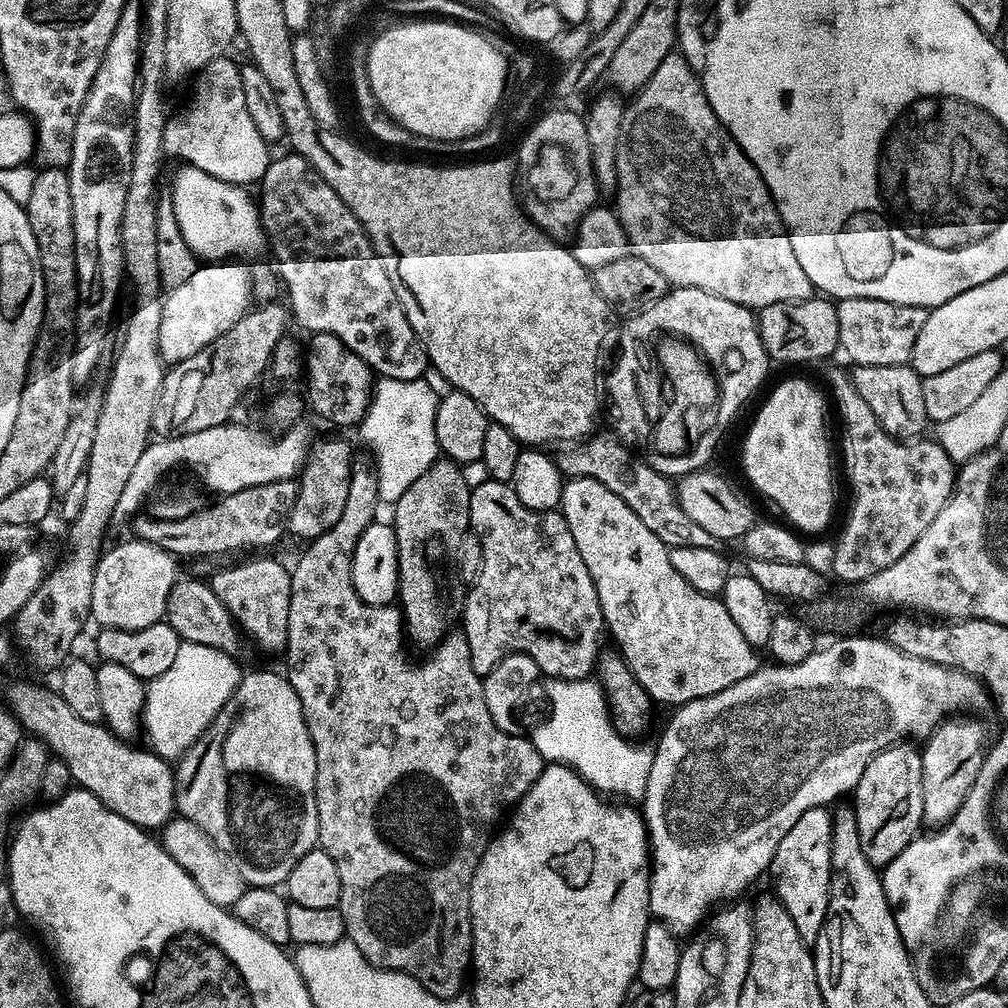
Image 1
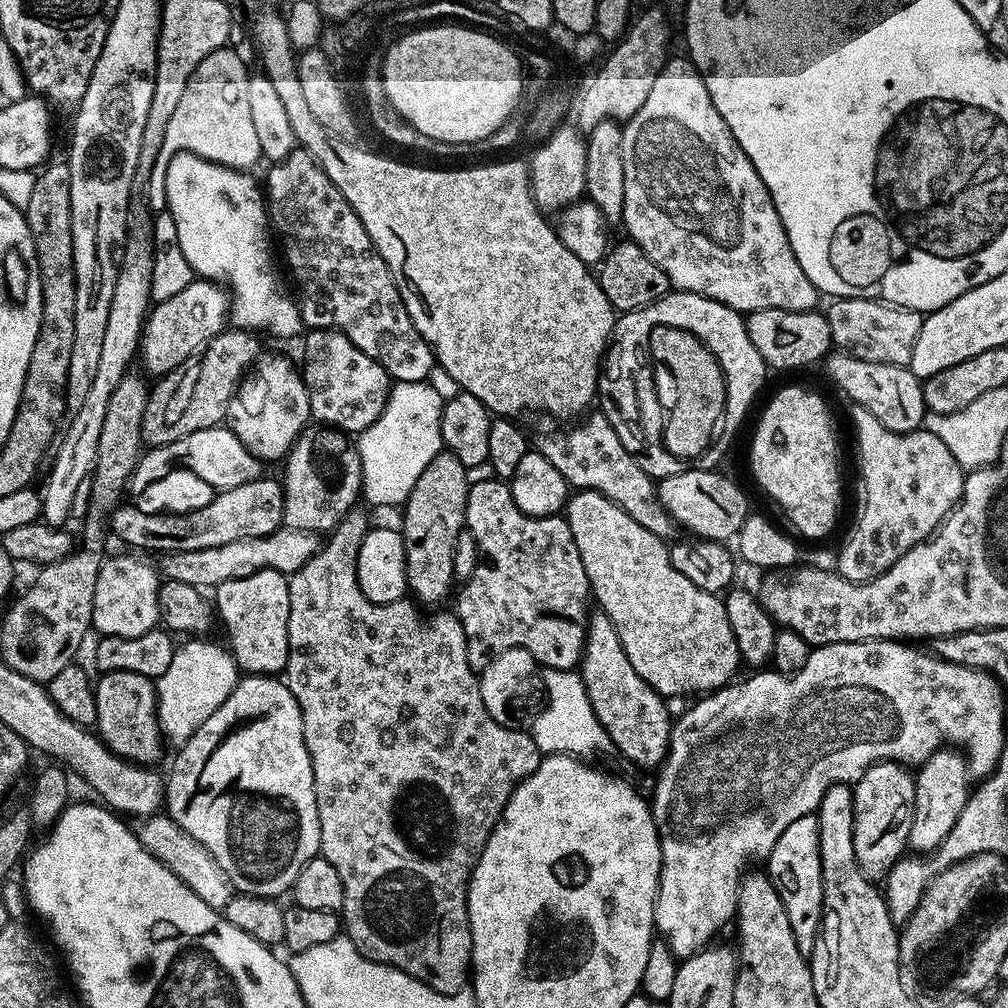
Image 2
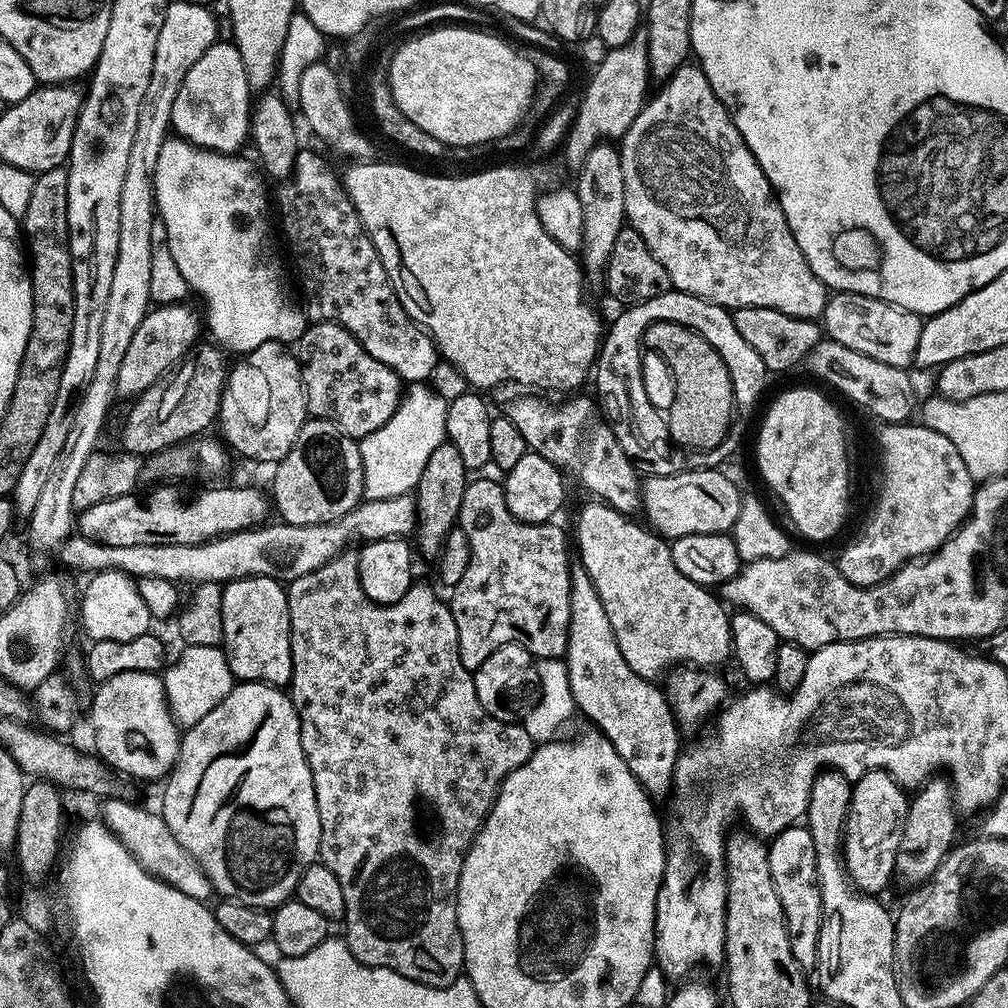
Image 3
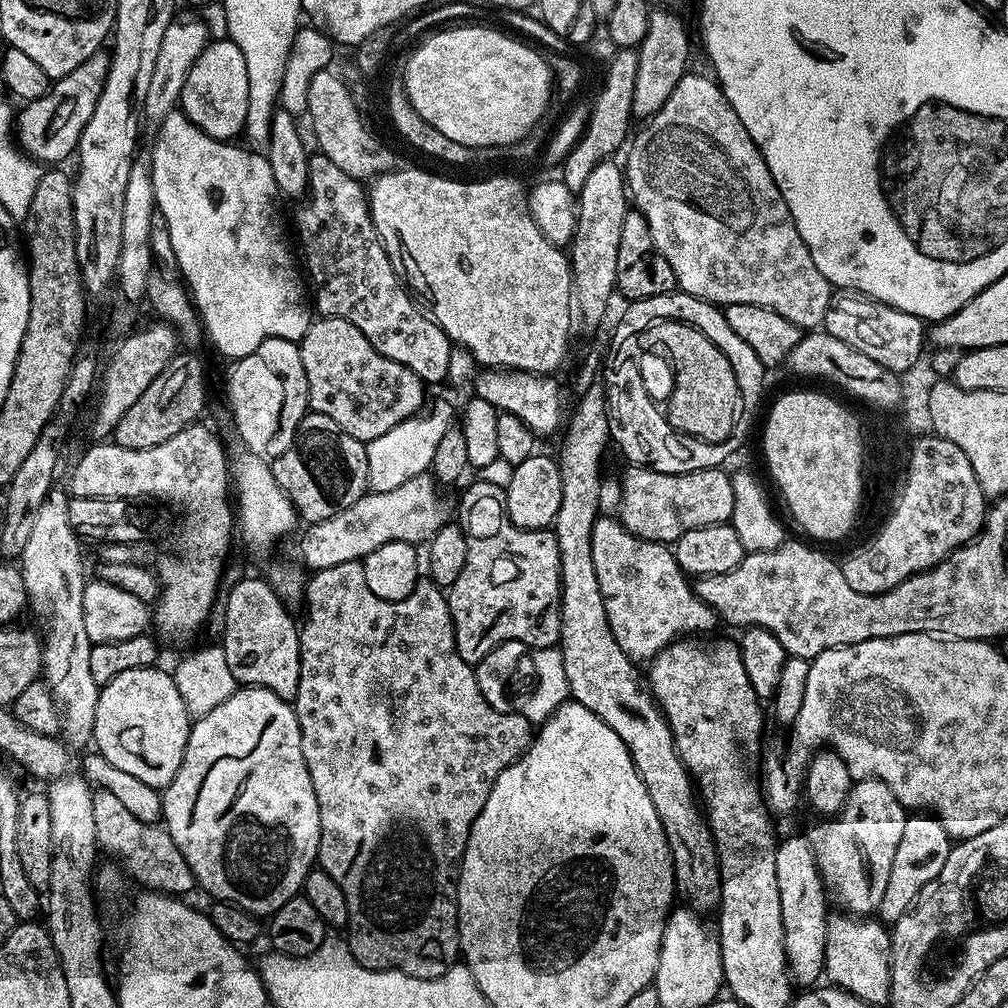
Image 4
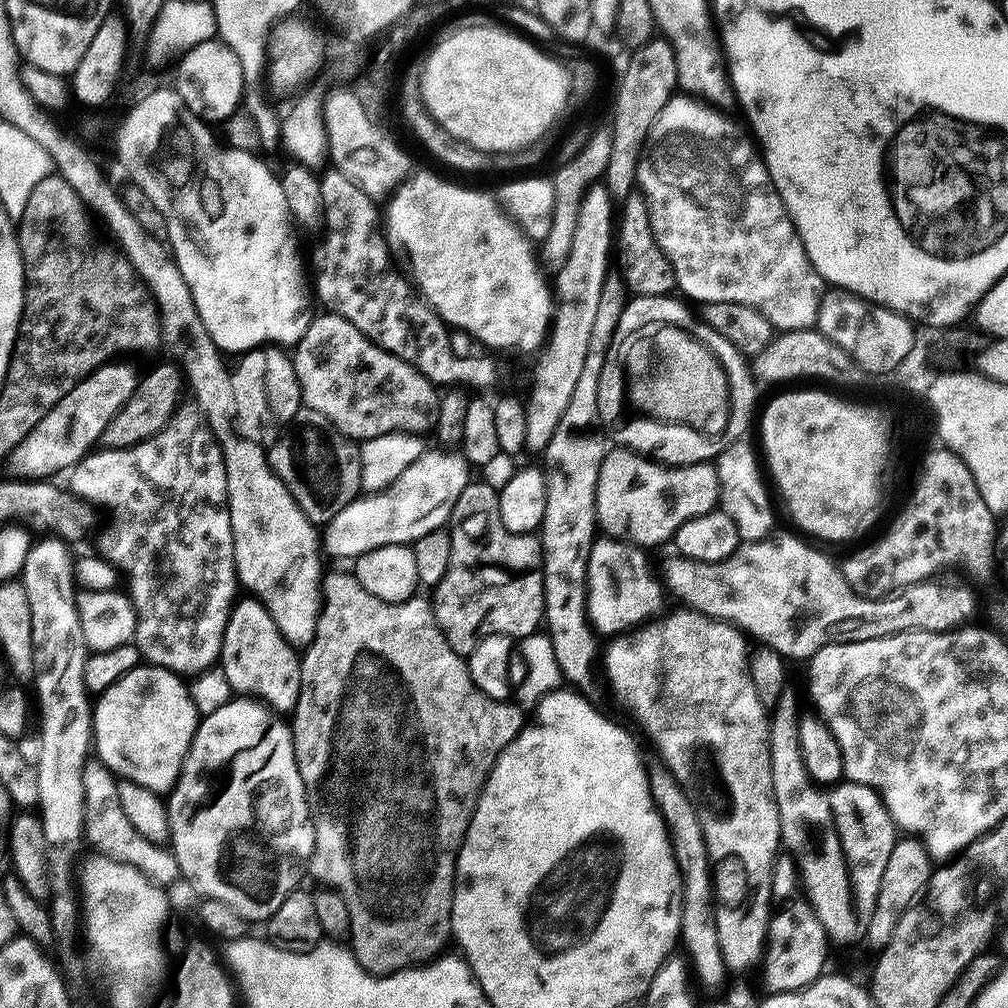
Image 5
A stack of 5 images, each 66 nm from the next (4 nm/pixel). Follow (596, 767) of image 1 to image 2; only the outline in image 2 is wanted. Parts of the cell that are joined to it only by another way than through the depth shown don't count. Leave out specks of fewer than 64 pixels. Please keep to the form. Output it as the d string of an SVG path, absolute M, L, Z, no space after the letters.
M545 667L542 673L544 688L548 691L548 705L533 718L530 725L532 737L541 753L589 758L609 751L612 740L608 737L608 731L593 717L579 671Z

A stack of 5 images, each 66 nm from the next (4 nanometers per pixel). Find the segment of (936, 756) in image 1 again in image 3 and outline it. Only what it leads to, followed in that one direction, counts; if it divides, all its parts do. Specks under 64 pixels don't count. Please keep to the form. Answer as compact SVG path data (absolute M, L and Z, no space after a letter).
M929 778L911 797L906 826L902 830L902 842L898 846L895 875L901 876L906 883L912 884L911 886L919 886L930 879L958 840L958 813L954 807L952 785L947 779L936 779L940 778Z

